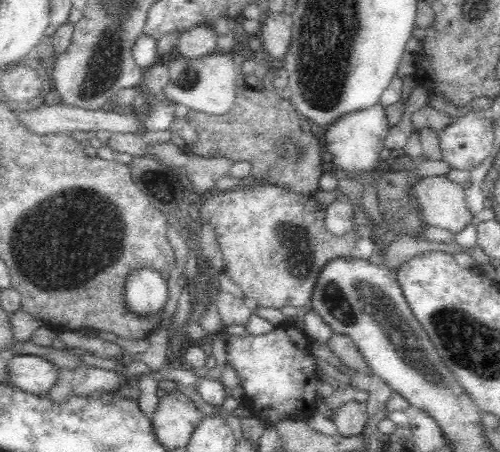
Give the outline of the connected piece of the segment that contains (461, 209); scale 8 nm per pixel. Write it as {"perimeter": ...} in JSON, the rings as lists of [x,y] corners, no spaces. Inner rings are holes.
{"perimeter":[[[446,175],[422,177],[404,193],[410,199],[418,199],[417,210],[420,211],[421,220],[430,227],[458,233],[475,222],[464,201],[466,190]]]}

